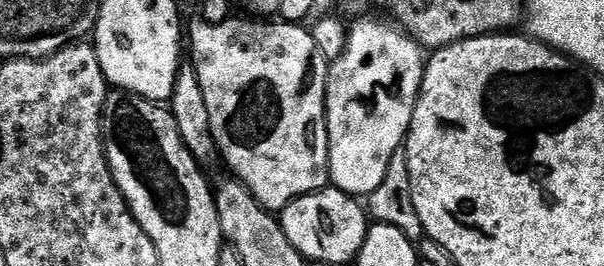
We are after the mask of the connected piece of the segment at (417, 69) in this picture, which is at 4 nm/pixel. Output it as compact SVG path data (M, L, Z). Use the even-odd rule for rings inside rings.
M360 17L352 28L347 28L343 51L331 60L332 68L324 83L328 175L333 188L351 197L378 190L384 177L384 154L401 150L408 122L412 120L410 92L419 88L426 62L420 44L409 39L399 27L388 21L379 23L364 18L368 17Z

